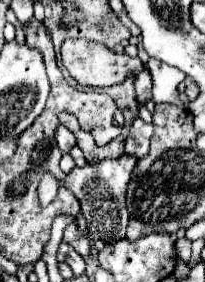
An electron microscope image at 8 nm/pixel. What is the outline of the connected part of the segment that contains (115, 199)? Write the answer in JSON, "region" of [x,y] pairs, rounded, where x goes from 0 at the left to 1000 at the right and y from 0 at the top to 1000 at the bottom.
{"region":[[[590,550],[580,564],[512,564],[502,578],[463,578],[463,592],[444,592],[434,578],[415,592],[356,592],[356,606],[327,621],[307,656],[346,670],[385,706],[395,748],[434,791],[444,840],[493,848],[512,862],[561,862],[610,848],[620,770],[629,770],[610,734],[610,677],[659,578],[668,578],[659,557]]]}

